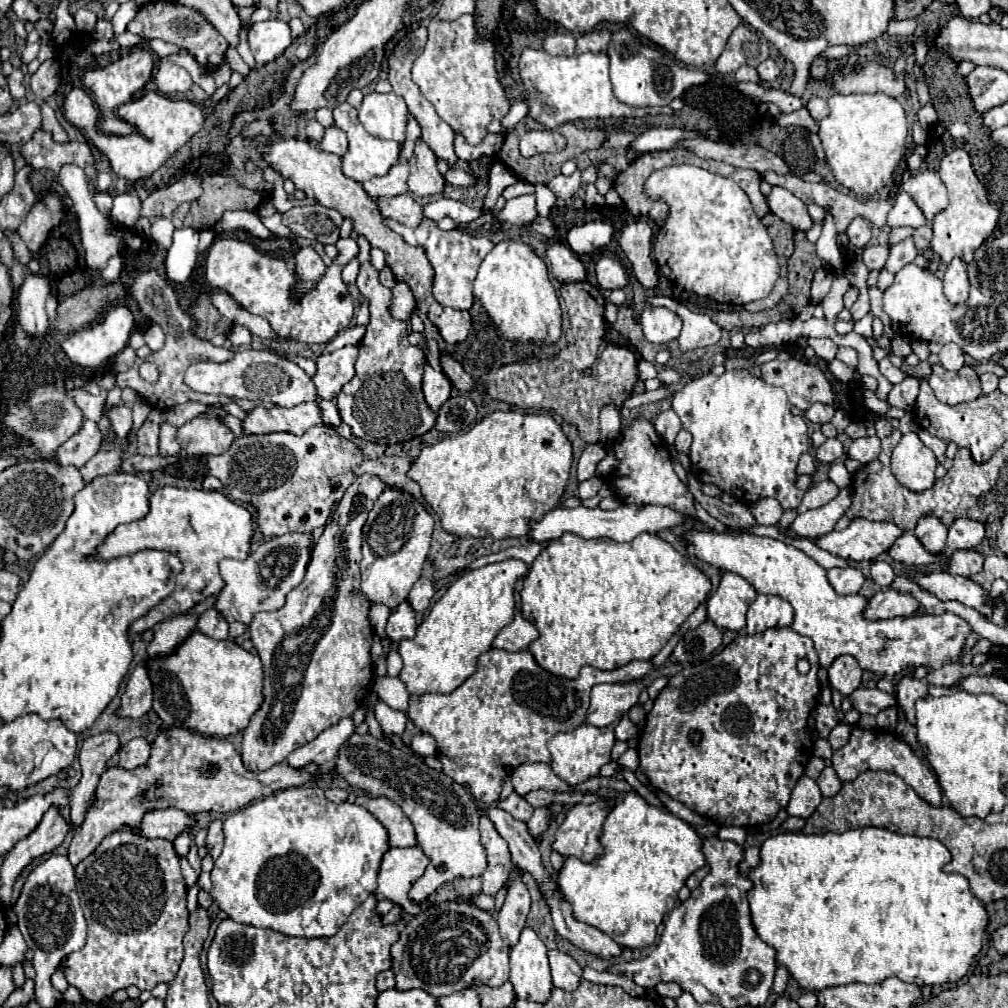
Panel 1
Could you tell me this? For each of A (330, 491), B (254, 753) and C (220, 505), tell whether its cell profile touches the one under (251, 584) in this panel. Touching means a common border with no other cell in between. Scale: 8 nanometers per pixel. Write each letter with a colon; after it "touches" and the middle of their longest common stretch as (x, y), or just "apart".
A: touches (286, 533)
B: touches (288, 592)
C: touches (220, 572)

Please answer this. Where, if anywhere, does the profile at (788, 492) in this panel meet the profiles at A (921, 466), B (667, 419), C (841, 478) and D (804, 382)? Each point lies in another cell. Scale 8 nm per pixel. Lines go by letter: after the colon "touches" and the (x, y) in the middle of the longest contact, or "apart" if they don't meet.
A: apart
B: touches (677, 415)
C: apart
D: touches (774, 385)

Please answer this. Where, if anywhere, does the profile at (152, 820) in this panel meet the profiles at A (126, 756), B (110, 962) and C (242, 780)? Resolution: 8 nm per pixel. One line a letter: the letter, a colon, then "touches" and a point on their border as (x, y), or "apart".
A: apart
B: touches (152, 838)
C: touches (161, 809)

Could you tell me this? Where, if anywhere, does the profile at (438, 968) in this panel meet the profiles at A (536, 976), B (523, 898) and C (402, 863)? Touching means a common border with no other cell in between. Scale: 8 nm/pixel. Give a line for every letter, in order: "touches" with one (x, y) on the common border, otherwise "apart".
A: touches (509, 963)
B: touches (499, 932)
C: touches (416, 915)

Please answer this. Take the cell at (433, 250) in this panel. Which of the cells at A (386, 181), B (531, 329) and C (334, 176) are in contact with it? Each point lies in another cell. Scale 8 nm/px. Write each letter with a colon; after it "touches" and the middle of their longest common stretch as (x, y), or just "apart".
A: apart
B: touches (477, 270)
C: touches (430, 265)

